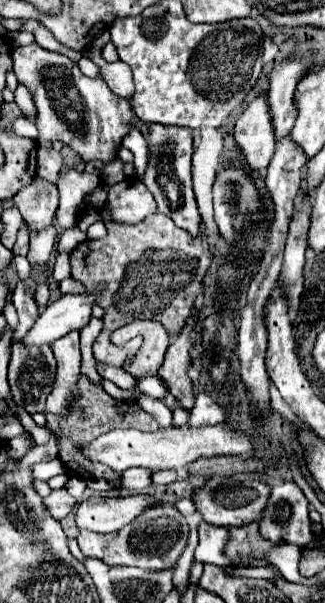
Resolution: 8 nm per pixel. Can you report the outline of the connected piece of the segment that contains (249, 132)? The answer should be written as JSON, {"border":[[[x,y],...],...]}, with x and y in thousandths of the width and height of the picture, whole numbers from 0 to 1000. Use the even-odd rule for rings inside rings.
{"border":[[[797,158],[785,167],[766,171],[766,177],[723,204],[717,227],[760,280],[822,280],[846,250],[846,227],[815,158]]]}

